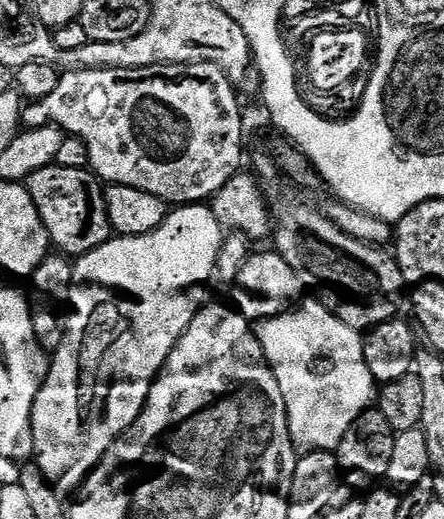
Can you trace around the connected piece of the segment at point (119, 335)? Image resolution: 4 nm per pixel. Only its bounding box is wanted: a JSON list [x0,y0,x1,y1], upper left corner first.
[33,203,223,495]

